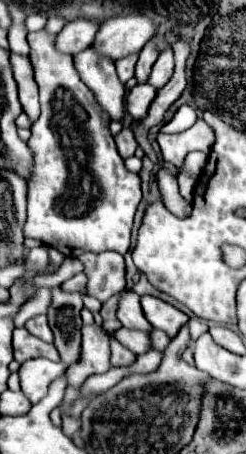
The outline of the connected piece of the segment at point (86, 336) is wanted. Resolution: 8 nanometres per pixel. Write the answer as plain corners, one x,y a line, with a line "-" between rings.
83,325
83,343
81,343
81,363
69,367
67,383
79,387
89,375
105,373
111,369
109,363
109,335
99,325

